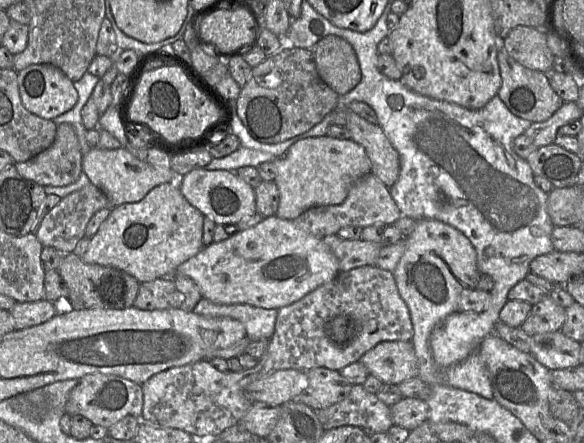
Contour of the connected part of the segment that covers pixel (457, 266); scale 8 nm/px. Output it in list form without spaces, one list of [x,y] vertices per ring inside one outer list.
[[[432,219],[418,220],[413,233],[405,239],[406,248],[393,276],[411,315],[414,330],[411,343],[418,360],[417,377],[430,386],[447,385],[492,400],[492,387],[478,351],[457,365],[440,370],[433,359],[430,346],[434,329],[449,315],[458,312],[461,294],[476,288],[481,273],[475,248],[461,231]]]

